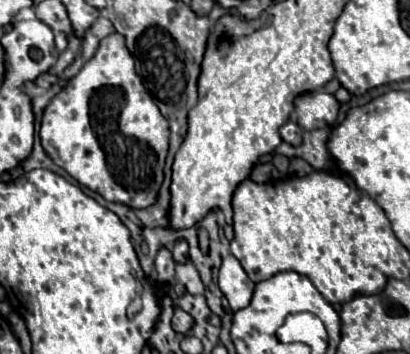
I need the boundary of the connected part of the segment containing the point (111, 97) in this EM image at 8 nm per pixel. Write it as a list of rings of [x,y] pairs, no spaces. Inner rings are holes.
[[[119,32],[105,36],[93,58],[53,96],[43,110],[39,138],[59,168],[105,200],[129,208],[149,208],[157,202],[169,152],[169,124],[137,76],[135,60]]]

